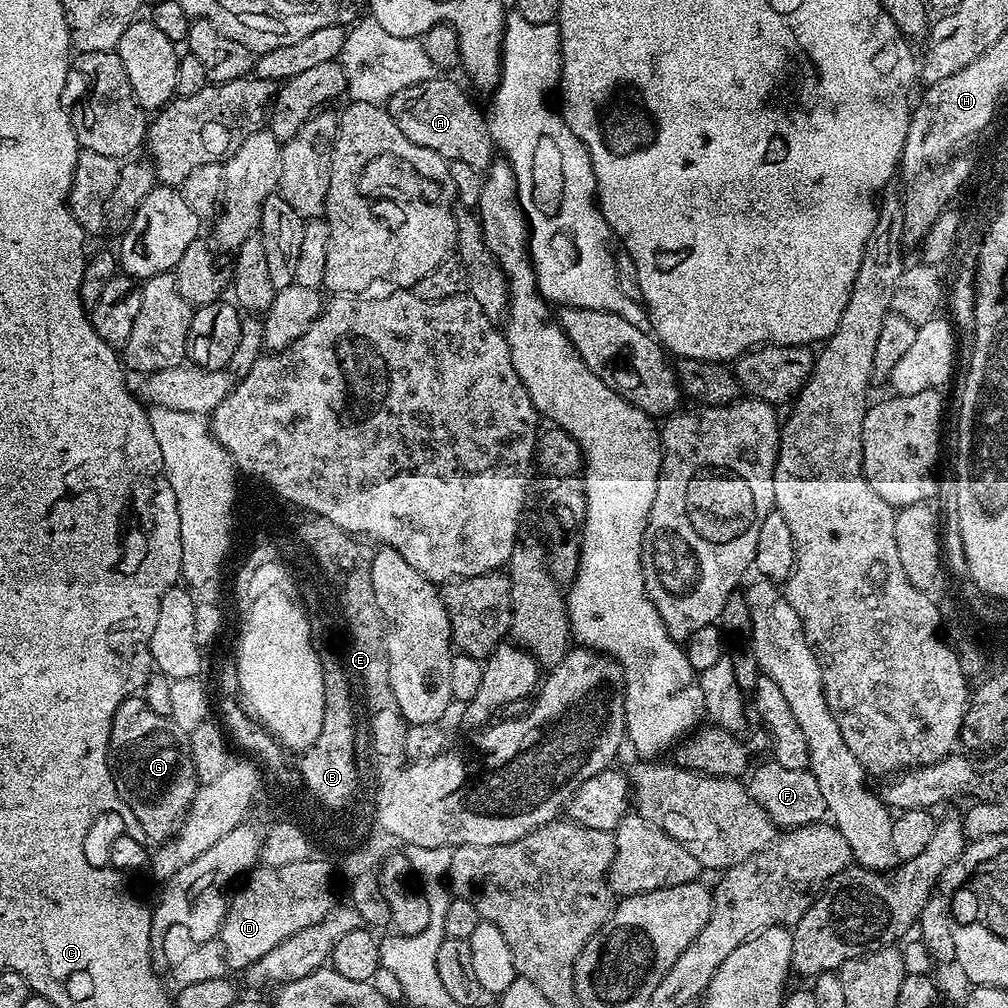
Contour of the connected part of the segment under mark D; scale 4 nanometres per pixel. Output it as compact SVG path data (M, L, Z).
M308 860L277 868L257 867L239 885L241 888L235 889L236 896L234 892L229 899L228 913L220 927L218 941L224 949L227 967L232 970L249 968L258 958L270 954L274 946L286 942L286 938L326 919L334 910L332 870L331 863Z

